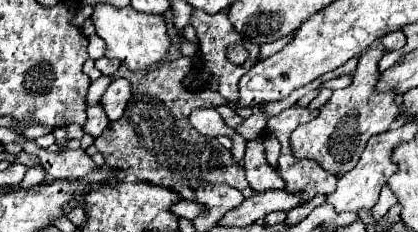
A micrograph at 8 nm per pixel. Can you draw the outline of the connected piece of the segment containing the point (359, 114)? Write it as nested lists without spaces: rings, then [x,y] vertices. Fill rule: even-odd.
[[[372,47],[366,53],[362,53],[362,59],[356,67],[354,81],[350,87],[334,91],[330,101],[320,109],[320,115],[312,119],[306,125],[300,125],[292,137],[290,137],[290,149],[294,157],[298,159],[312,159],[322,169],[326,169],[330,175],[342,175],[348,173],[352,167],[356,167],[368,139],[372,135],[386,133],[390,129],[390,123],[400,115],[400,107],[396,103],[396,93],[378,93],[374,89],[380,73],[378,73],[378,61],[382,59],[384,49]]]

